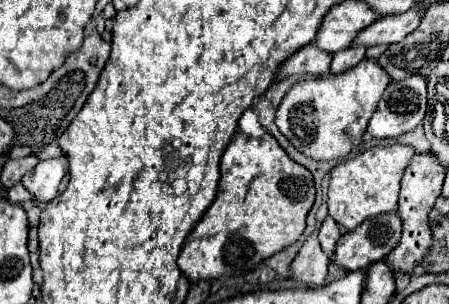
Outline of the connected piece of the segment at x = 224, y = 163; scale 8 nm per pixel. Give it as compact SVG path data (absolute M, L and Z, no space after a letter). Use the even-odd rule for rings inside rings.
M260 130L254 136L236 132L220 160L220 182L218 182L216 200L204 212L204 216L194 226L194 230L188 234L178 256L178 268L192 282L250 272L262 260L270 258L272 254L280 252L282 248L298 240L298 236L306 228L306 216L314 206L314 198L316 198L316 190L314 190L312 174L304 166L294 162L280 148L280 144L274 140L272 134L264 130Z

